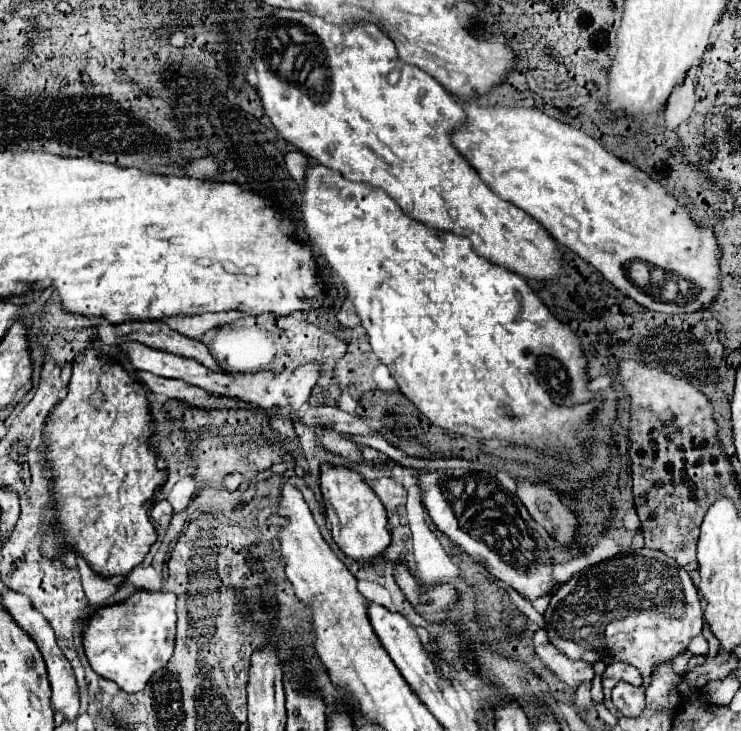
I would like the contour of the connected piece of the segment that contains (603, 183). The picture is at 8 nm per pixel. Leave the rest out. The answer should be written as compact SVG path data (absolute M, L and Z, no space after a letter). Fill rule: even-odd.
M466 101L462 103L462 109L466 113L466 123L454 129L452 145L478 171L480 179L504 201L510 201L512 205L526 211L532 219L536 219L558 243L566 245L584 261L594 265L616 289L632 297L636 303L664 313L698 311L700 307L704 309L712 303L718 293L720 281L720 249L712 231L696 227L684 207L680 207L676 199L668 195L644 171L610 155L598 141L594 141L580 129L560 123L558 119L552 119L534 107L484 107ZM632 261L652 263L656 267L670 269L678 277L688 279L696 289L694 299L684 305L678 305L652 299L650 295L642 293L640 287L636 287L636 283L628 277L628 267Z

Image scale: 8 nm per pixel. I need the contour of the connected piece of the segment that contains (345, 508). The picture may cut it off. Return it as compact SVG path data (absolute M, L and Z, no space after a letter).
M322 465L320 467L320 487L326 507L326 517L332 525L332 539L340 547L340 551L354 561L372 561L380 553L386 551L392 537L386 529L386 509L374 491L364 483L364 479L338 465Z

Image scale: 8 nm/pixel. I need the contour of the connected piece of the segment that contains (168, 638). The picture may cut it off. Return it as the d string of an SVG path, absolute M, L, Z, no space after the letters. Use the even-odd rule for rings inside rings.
M136 591L120 605L98 609L84 629L84 653L90 667L104 679L114 681L126 693L138 693L150 677L164 669L174 651L176 637L176 595ZM112 619L118 619L112 625Z

